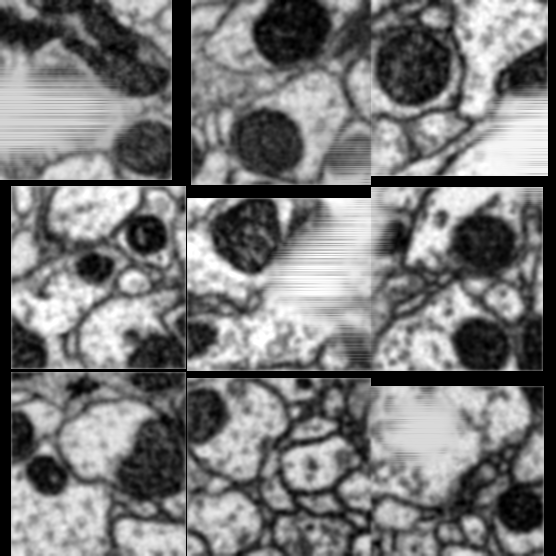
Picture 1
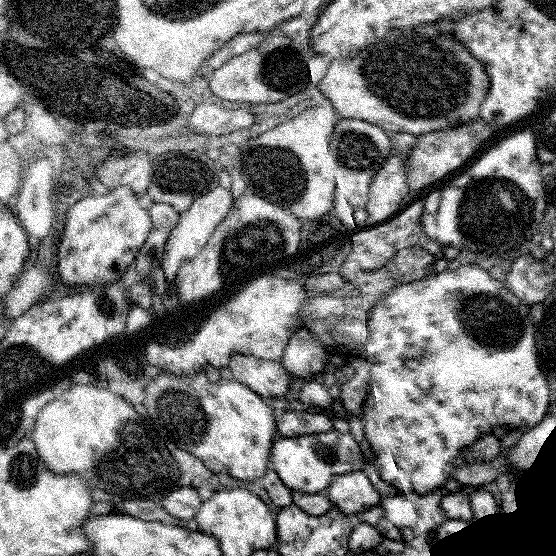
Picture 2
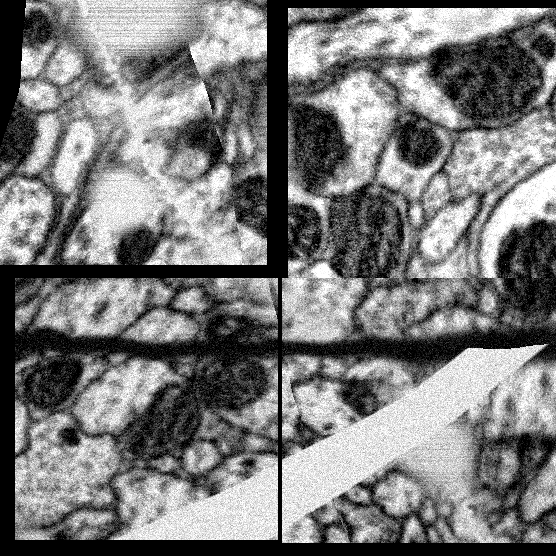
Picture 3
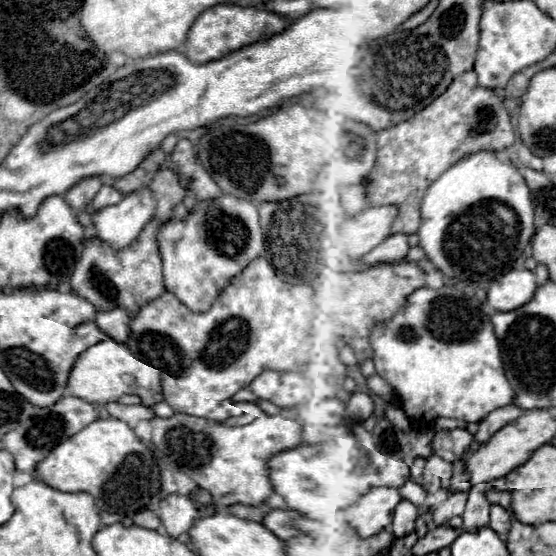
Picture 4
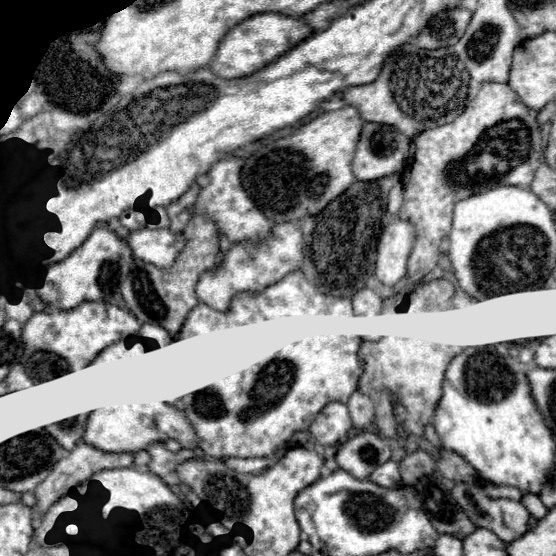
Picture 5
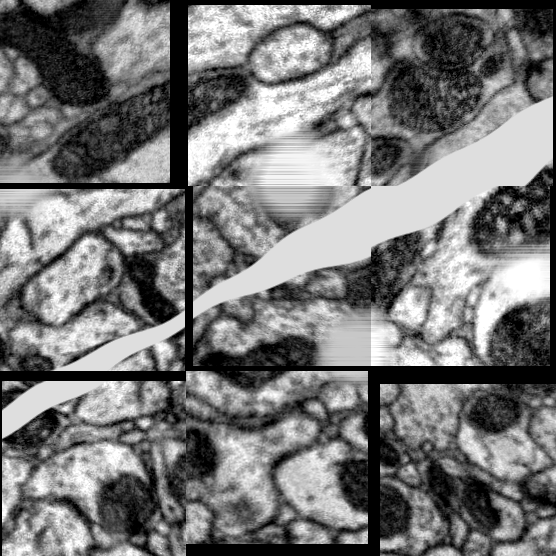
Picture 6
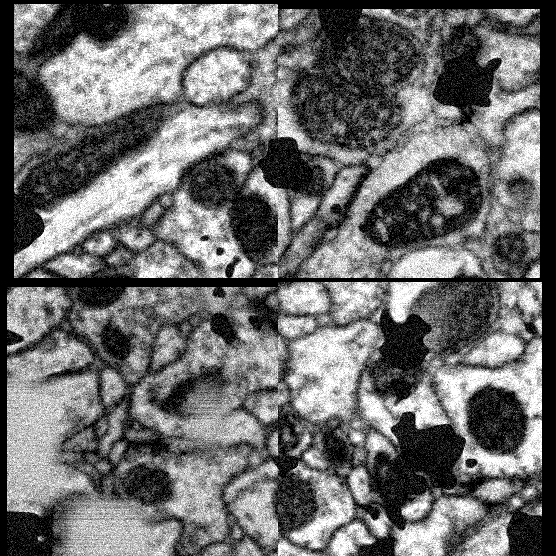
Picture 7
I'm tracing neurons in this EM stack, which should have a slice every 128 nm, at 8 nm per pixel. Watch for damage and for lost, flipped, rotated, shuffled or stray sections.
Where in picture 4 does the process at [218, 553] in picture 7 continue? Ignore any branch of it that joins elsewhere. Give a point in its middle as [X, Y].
[279, 522]

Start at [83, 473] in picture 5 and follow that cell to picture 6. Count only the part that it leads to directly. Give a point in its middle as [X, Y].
[79, 433]

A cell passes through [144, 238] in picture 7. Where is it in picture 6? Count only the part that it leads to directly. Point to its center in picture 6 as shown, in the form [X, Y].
[162, 222]

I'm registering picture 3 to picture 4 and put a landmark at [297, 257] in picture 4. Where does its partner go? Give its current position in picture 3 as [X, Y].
[364, 257]

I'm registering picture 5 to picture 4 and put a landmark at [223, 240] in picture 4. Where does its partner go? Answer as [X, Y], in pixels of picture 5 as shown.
[259, 261]

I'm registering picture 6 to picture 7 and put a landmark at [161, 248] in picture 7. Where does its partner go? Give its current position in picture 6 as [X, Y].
[199, 221]

